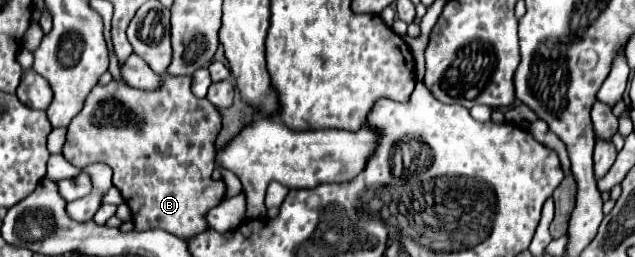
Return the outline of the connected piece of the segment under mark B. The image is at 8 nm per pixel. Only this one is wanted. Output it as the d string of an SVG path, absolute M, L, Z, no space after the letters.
M164 74L162 88L148 92L132 88L124 82L110 82L106 86L96 86L80 114L68 126L68 138L62 148L64 158L76 168L88 166L92 162L104 162L114 172L114 186L120 190L124 202L132 210L134 230L160 228L178 238L194 238L208 230L206 214L218 206L226 196L226 182L214 180L214 158L216 158L216 138L222 128L222 116L206 98L200 100L190 90L190 78Z

